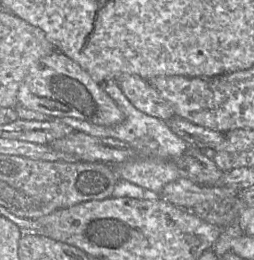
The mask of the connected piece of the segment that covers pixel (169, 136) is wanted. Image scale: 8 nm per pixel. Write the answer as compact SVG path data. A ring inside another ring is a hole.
M108 81L103 84L102 88L124 113L125 119L122 123L115 126L100 126L72 117L53 118L52 121L60 121L75 131L90 136L118 139L129 144L138 157L149 156L146 159L133 159L110 166L113 166L119 179L127 180L160 196L166 184L183 176L182 156L188 144L169 128L167 122L137 109L125 96L116 81Z

